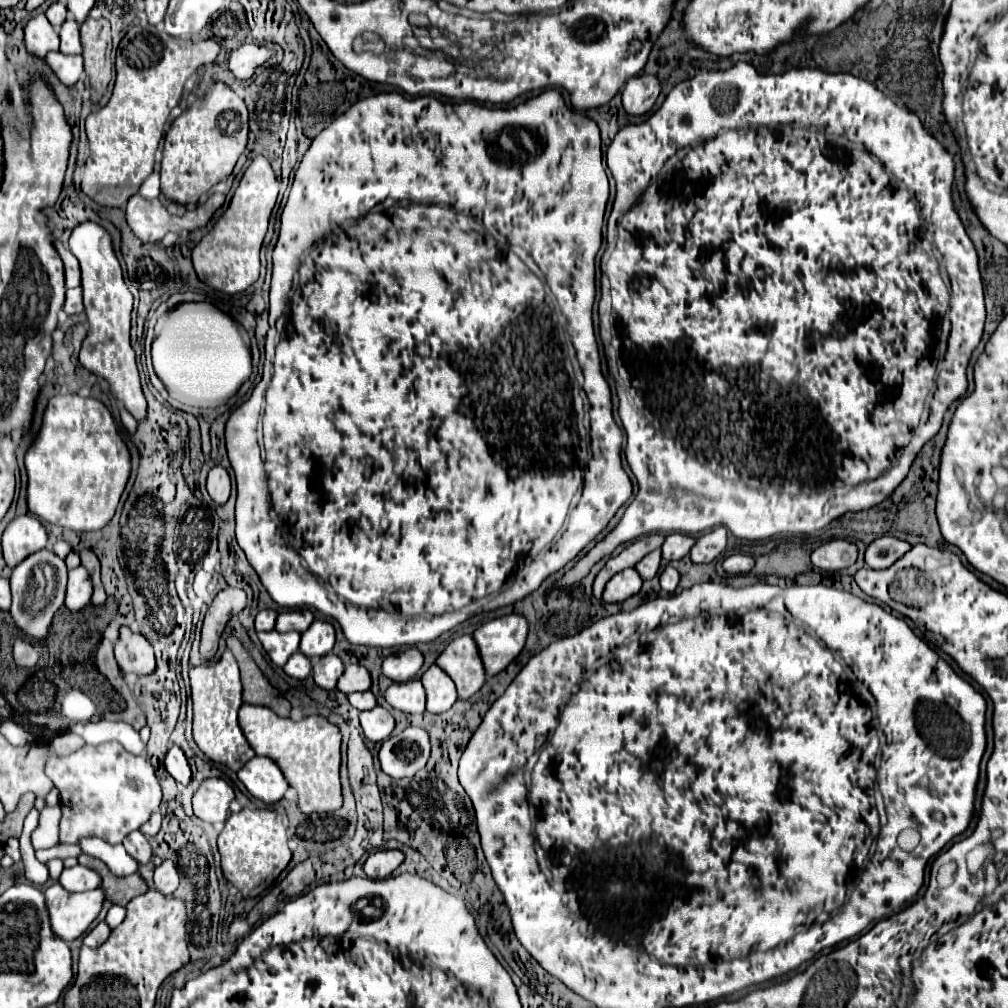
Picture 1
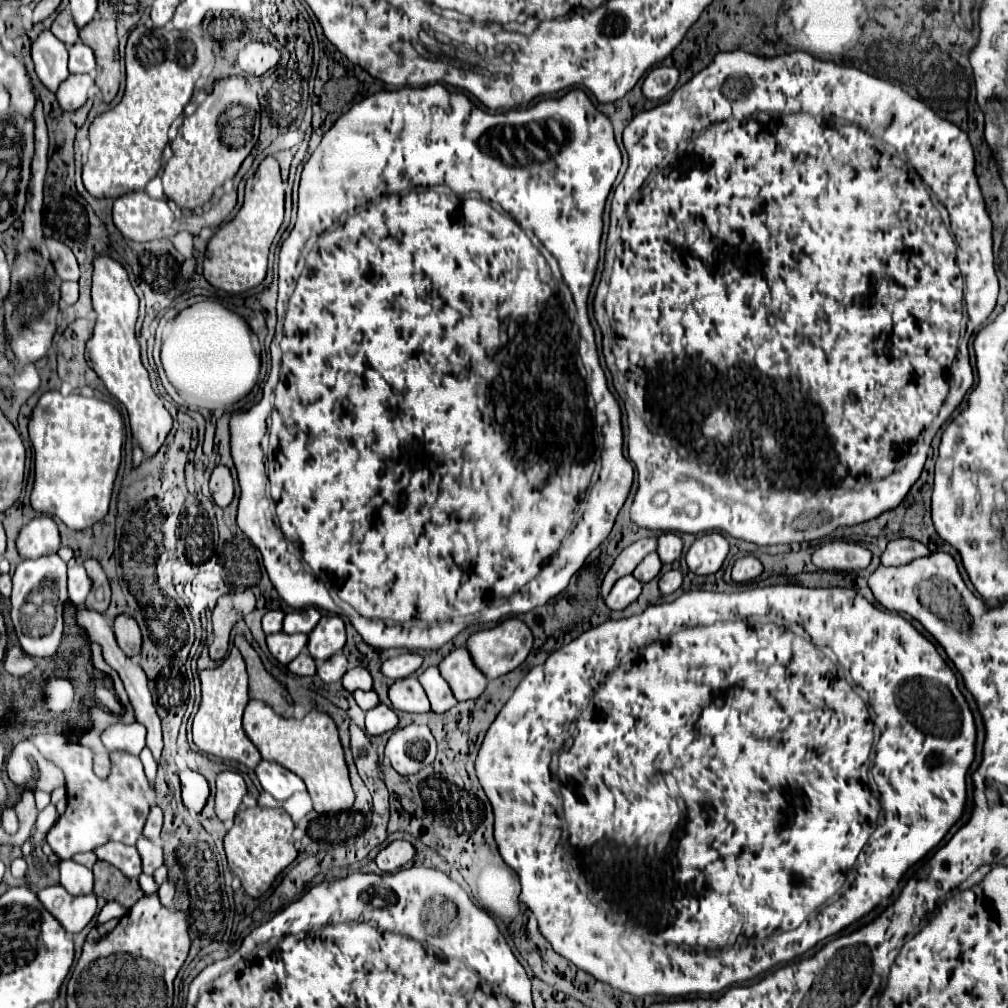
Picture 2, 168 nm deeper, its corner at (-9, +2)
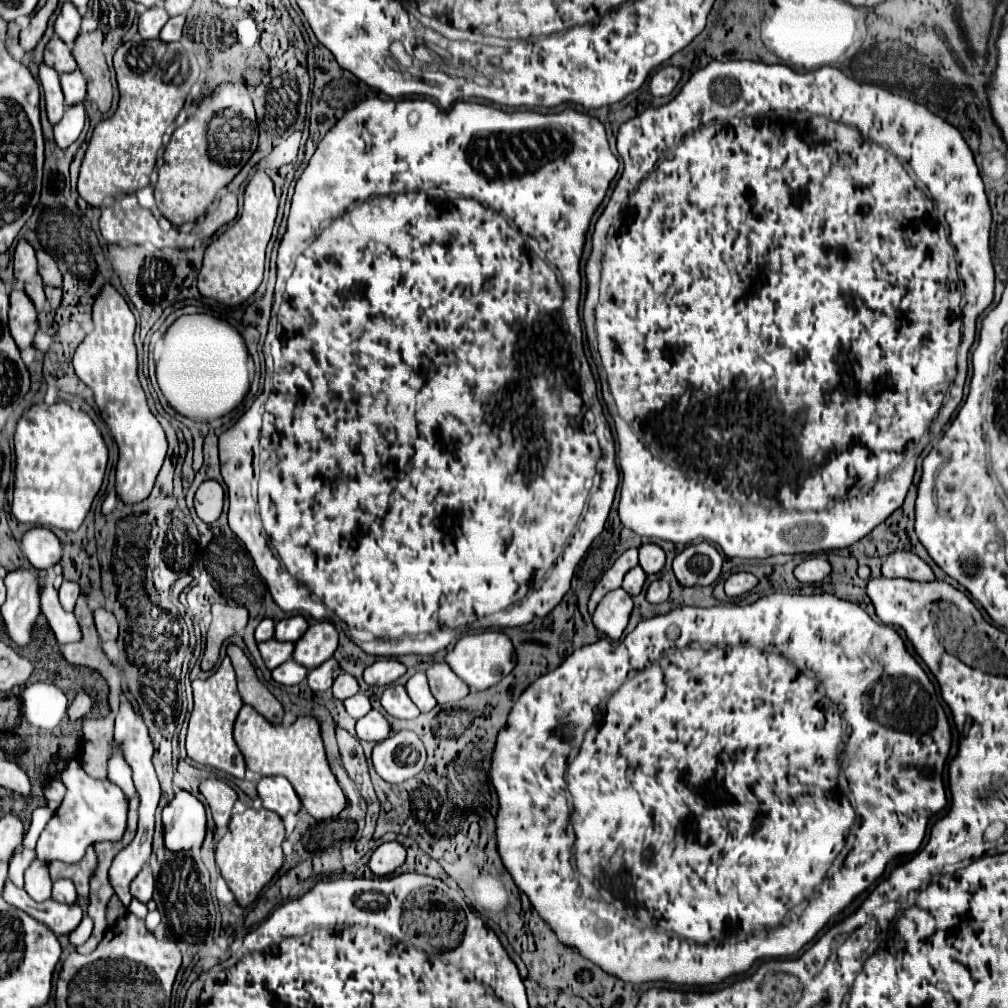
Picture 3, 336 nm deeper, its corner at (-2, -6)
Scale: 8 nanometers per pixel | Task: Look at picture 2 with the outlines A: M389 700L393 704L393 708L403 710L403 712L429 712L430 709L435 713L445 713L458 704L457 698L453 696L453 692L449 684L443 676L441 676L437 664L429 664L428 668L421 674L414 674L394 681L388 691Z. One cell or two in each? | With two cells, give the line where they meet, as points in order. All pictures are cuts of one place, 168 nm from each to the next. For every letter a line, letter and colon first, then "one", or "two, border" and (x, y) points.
A: two, border (418, 675), (418, 681), (424, 689), (430, 706)

